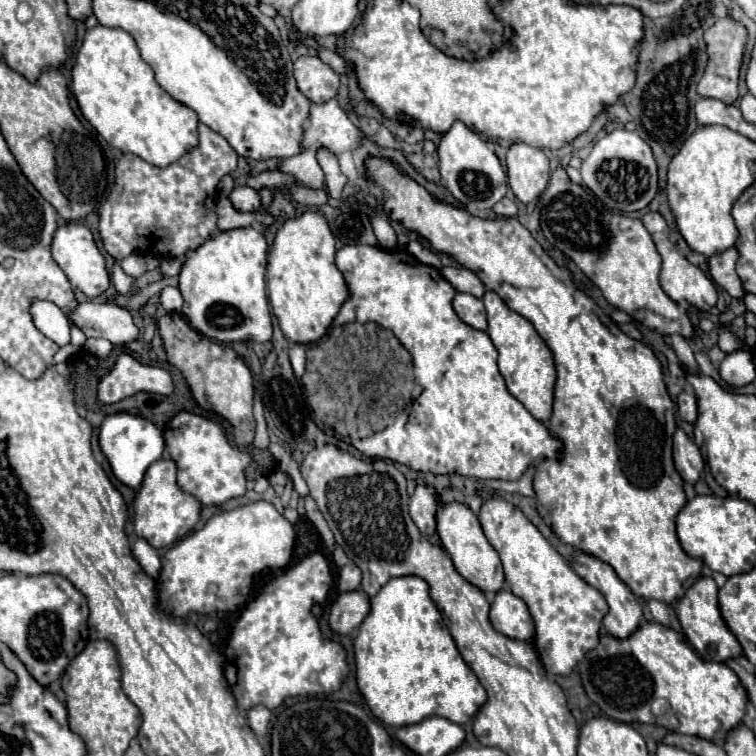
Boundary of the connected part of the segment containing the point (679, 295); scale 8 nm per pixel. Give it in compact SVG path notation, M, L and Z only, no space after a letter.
M646 213L642 217L642 223L644 227L648 229L648 233L652 235L654 239L654 245L662 257L662 271L660 271L660 287L664 289L664 293L674 299L676 303L688 303L688 305L694 305L702 311L708 311L716 305L716 299L718 299L718 293L716 293L716 287L714 283L704 275L702 269L694 267L684 255L680 255L672 243L668 241L668 225L664 221L664 217L660 213Z

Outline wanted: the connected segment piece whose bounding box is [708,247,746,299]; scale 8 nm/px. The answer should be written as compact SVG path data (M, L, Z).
M730 247L728 251L724 251L724 253L714 255L714 257L708 259L712 279L720 287L724 287L732 297L742 299L746 291L744 291L742 281L740 281L738 273L736 273L736 261L738 261L738 249L736 247Z

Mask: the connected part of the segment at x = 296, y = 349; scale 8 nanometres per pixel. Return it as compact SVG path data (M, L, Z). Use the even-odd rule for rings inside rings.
M296 344L289 351L289 358L290 361L292 361L292 368L298 381L301 380L301 377L305 372L306 349L306 347L302 347L302 344Z

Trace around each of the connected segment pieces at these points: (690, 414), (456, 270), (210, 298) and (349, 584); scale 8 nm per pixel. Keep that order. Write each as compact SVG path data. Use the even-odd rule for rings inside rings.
M682 391L678 397L678 415L682 421L694 423L698 417L698 401L692 391Z
M442 267L440 271L452 283L452 287L460 293L470 293L474 297L482 297L486 291L484 283L466 267Z
M232 229L210 237L200 249L186 253L178 285L184 297L182 317L192 329L220 343L270 341L272 317L266 295L266 265L268 243L258 229Z
M346 563L342 569L340 569L340 577L338 577L338 589L344 593L344 591L354 591L354 589L360 589L360 581L362 581L362 571L356 563Z

